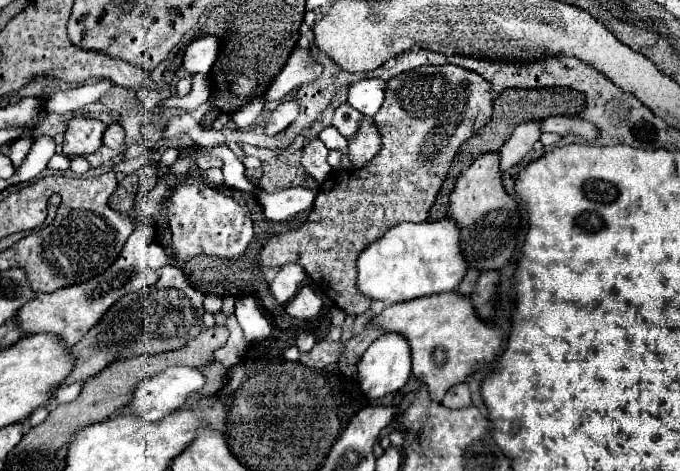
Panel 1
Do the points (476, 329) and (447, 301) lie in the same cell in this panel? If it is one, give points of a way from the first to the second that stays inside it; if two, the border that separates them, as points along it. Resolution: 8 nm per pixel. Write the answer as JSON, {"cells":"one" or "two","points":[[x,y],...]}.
{"cells":"one","points":[[462,327]]}

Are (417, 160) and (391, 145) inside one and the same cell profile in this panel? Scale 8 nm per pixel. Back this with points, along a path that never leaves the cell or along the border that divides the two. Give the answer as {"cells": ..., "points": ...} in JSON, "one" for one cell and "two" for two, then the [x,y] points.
{"cells":"one","points":[[416,164]]}

